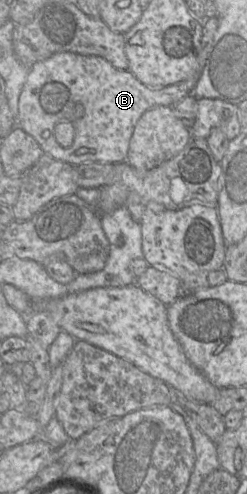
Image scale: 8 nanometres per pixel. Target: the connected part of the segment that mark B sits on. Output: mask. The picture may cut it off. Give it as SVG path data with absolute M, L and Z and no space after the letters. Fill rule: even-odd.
M217 17L205 19L202 28L202 63L198 71L186 80L162 88L150 88L141 83L128 69L119 70L100 56L80 55L72 52L59 52L36 62L30 69L27 81L19 97L18 126L31 135L41 146L45 154L56 160L79 166L88 162L118 164L127 161L130 141L135 126L141 116L151 108L158 106L173 107L188 96L199 79L211 43L218 27ZM82 104L84 114L76 117L76 106ZM60 123L70 123L74 129L74 144L70 148L62 147L56 140L55 127Z

